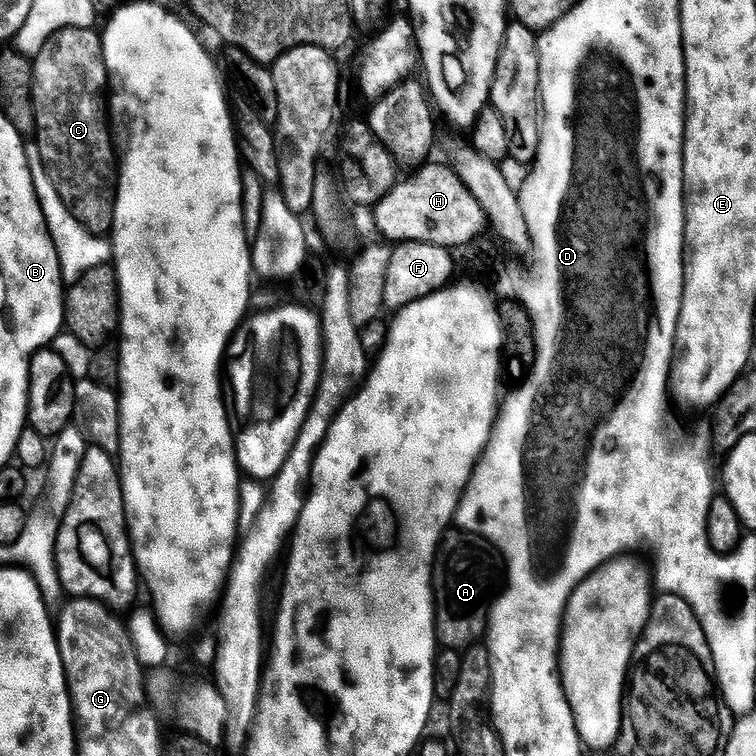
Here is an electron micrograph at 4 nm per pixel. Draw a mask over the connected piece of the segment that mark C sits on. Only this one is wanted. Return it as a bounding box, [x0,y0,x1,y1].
[32,27,118,237]

